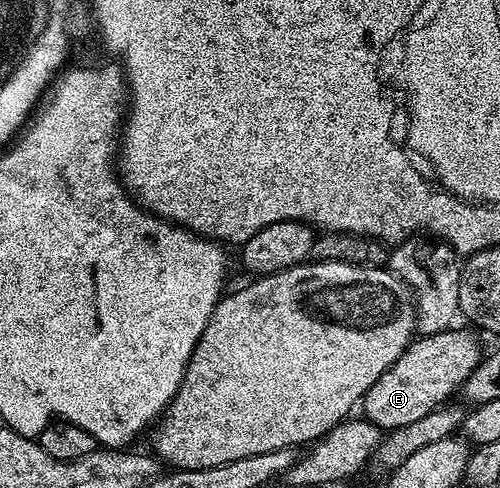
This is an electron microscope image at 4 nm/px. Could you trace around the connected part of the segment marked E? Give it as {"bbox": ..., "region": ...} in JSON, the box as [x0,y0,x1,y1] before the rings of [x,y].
{"bbox":[360,329,484,433],"region":[[[451,329],[422,335],[396,357],[396,361],[368,389],[360,404],[361,414],[370,423],[381,427],[389,433],[404,425],[412,425],[420,421],[420,417],[428,417],[437,407],[447,404],[453,394],[456,395],[484,358],[484,350],[478,344],[475,332]]]}

